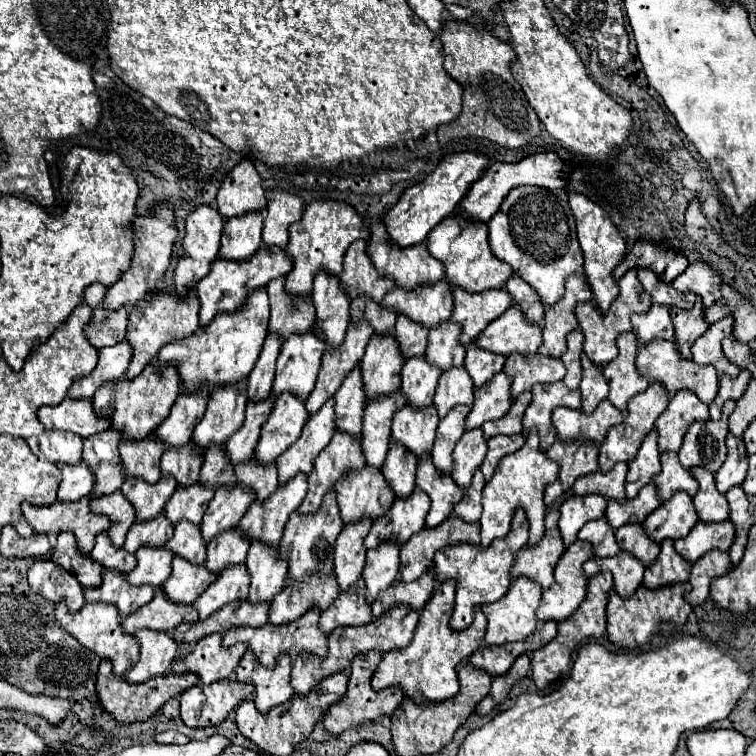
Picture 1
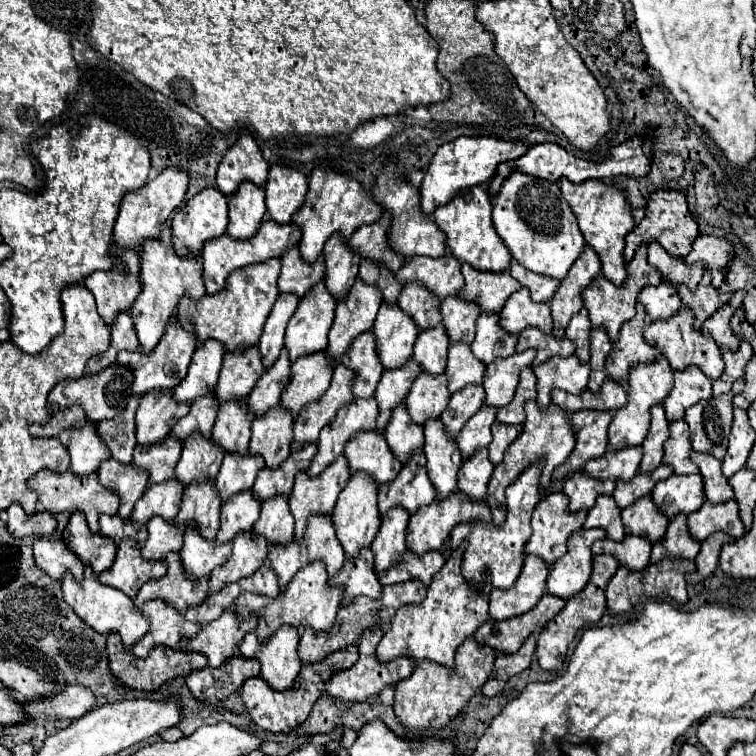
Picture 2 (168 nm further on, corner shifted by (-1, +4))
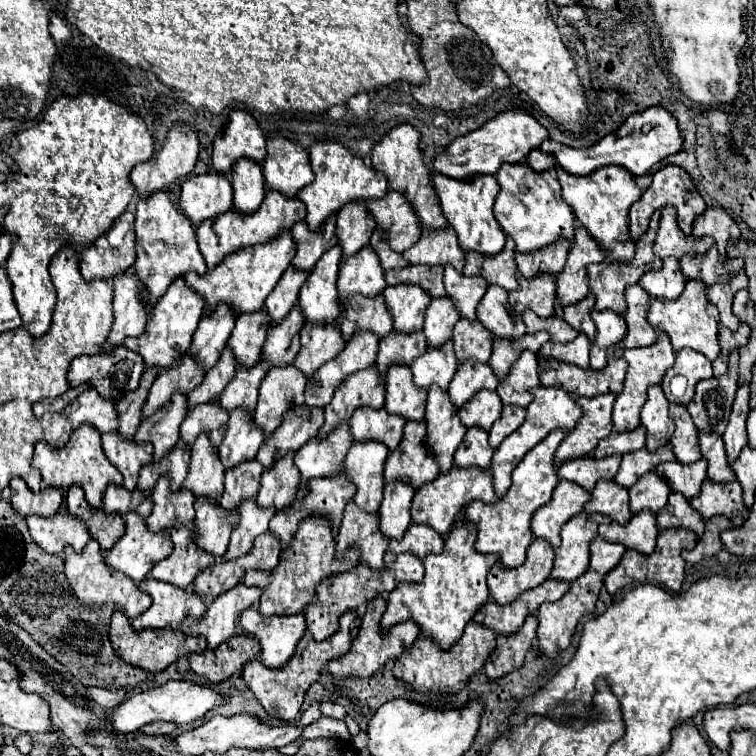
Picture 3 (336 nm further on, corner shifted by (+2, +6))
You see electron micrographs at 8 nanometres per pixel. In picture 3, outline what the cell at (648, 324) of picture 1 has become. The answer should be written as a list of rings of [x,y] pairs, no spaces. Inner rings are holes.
[[[663,259],[663,269],[647,271],[639,283],[651,297],[677,299],[685,287],[685,275],[679,271],[677,259]]]

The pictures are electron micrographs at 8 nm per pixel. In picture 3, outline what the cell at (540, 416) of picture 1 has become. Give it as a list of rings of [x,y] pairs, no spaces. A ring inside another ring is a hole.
[[[577,335],[575,341],[571,343],[551,343],[547,341],[539,355],[543,357],[551,357],[551,359],[561,359],[561,361],[567,361],[567,363],[575,363],[579,367],[589,367],[589,347],[591,347],[591,341],[585,337],[585,335]]]

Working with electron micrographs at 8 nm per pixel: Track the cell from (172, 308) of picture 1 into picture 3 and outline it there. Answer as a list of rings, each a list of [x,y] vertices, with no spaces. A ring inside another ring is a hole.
[[[159,191],[159,195],[151,195],[151,199],[139,199],[137,201],[137,213],[135,213],[135,217],[137,217],[135,219],[137,261],[135,261],[133,267],[137,271],[137,277],[143,279],[143,285],[147,287],[147,291],[151,295],[151,303],[149,303],[149,311],[151,311],[151,305],[155,303],[155,299],[159,299],[161,295],[165,295],[165,291],[173,283],[173,279],[185,275],[187,271],[197,271],[199,275],[203,275],[207,271],[207,265],[203,263],[203,255],[199,253],[193,223],[179,211],[177,203],[171,201],[171,193],[169,191]]]

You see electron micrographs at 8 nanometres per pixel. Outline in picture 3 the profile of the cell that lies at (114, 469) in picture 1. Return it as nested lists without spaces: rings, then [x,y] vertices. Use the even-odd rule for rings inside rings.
[[[145,371],[141,377],[141,383],[135,391],[131,391],[131,395],[125,395],[119,401],[119,433],[125,439],[133,439],[139,423],[141,423],[141,409],[143,403],[147,401],[147,391],[151,389],[151,383],[155,381],[157,371]]]

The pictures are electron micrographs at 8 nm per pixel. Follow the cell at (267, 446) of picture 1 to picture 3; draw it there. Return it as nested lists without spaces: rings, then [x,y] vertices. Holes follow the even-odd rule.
[[[305,323],[301,329],[301,351],[295,357],[295,367],[303,373],[313,375],[323,363],[337,357],[337,353],[345,347],[341,329],[333,323],[327,327],[315,327],[315,323]]]

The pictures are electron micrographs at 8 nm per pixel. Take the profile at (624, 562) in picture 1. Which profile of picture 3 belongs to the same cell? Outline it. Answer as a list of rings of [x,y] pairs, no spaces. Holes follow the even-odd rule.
[[[639,511],[625,525],[615,521],[607,525],[599,525],[599,535],[611,543],[623,543],[627,549],[635,549],[643,555],[651,555],[657,539],[657,523],[651,511]]]

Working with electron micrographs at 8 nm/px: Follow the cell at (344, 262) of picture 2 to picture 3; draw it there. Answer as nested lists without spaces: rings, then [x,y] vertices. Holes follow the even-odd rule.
[[[347,203],[347,207],[341,207],[337,213],[337,237],[339,245],[343,247],[343,257],[355,255],[359,249],[363,249],[371,233],[375,231],[377,223],[367,215],[365,203]]]

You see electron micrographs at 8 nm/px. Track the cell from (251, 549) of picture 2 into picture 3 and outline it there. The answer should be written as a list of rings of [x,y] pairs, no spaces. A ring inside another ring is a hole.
[[[247,499],[247,503],[239,505],[239,513],[241,519],[235,531],[231,533],[231,543],[227,553],[223,555],[223,561],[247,555],[253,545],[253,539],[263,531],[267,531],[267,523],[275,511],[271,511],[271,507],[259,507],[255,499]]]

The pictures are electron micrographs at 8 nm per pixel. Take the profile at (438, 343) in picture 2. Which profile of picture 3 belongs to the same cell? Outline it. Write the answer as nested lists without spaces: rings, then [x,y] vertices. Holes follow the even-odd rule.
[[[451,297],[433,299],[427,307],[425,325],[423,325],[427,343],[431,347],[439,347],[447,339],[451,339],[451,331],[457,319],[459,319],[459,311],[455,311],[455,303],[451,303]]]

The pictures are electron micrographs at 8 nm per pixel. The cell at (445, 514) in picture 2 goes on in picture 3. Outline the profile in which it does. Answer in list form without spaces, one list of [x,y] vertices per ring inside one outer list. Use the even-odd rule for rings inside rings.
[[[453,467],[451,471],[447,471],[447,475],[439,473],[431,483],[419,487],[419,491],[413,497],[413,505],[411,505],[411,519],[413,523],[429,525],[437,533],[445,535],[451,529],[451,525],[455,523],[457,513],[463,513],[465,505],[475,499],[485,501],[485,503],[497,501],[497,495],[491,483],[491,471],[479,471],[479,469],[463,471],[463,467]]]

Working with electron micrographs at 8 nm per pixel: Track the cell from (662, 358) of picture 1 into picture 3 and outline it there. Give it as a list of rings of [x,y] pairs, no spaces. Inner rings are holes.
[[[689,279],[685,285],[685,291],[679,295],[679,299],[651,299],[647,319],[653,327],[665,331],[671,337],[671,345],[675,351],[689,347],[695,349],[707,359],[715,361],[719,355],[719,343],[717,343],[717,329],[719,329],[719,311],[715,311],[715,305],[707,299],[707,287],[703,287],[701,279]]]

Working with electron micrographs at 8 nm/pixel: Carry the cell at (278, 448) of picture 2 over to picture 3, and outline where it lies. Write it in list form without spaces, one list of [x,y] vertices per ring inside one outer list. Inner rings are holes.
[[[295,365],[287,367],[271,367],[259,387],[259,403],[255,409],[255,423],[269,437],[283,419],[283,413],[291,407],[301,407],[305,403],[303,389],[307,383],[307,375],[303,371],[295,371]]]

